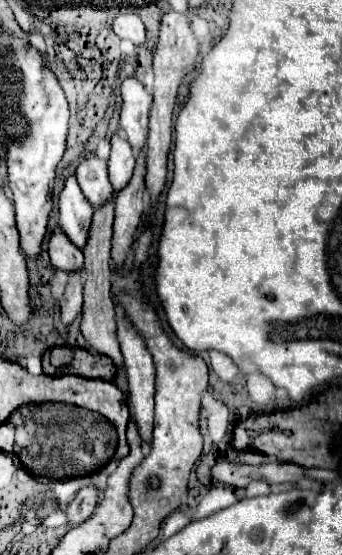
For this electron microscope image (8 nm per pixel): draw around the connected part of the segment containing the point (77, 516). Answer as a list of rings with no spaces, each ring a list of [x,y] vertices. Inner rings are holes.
[[[94,486],[82,488],[82,490],[76,494],[76,498],[68,504],[68,508],[66,508],[68,520],[70,520],[74,526],[82,524],[86,518],[90,518],[90,514],[92,514],[94,508],[96,508],[96,504],[98,504],[98,490],[96,490]]]

